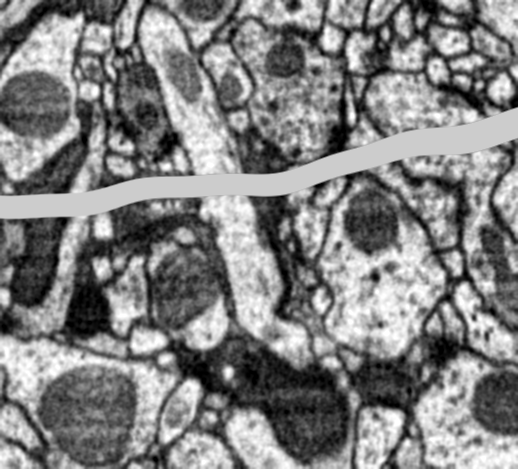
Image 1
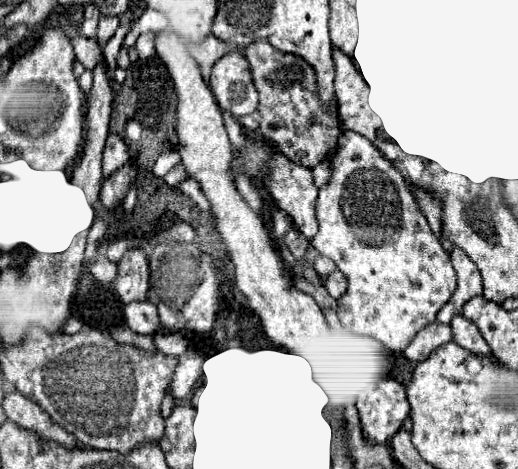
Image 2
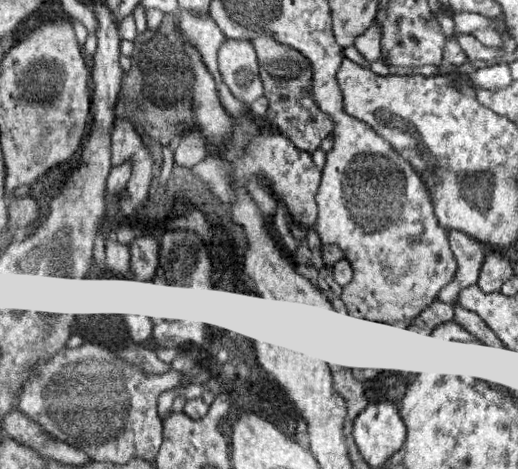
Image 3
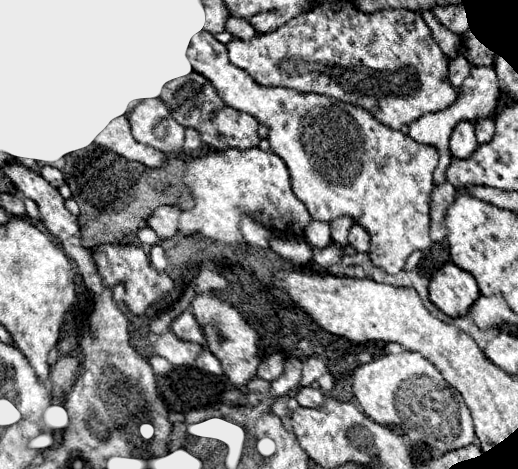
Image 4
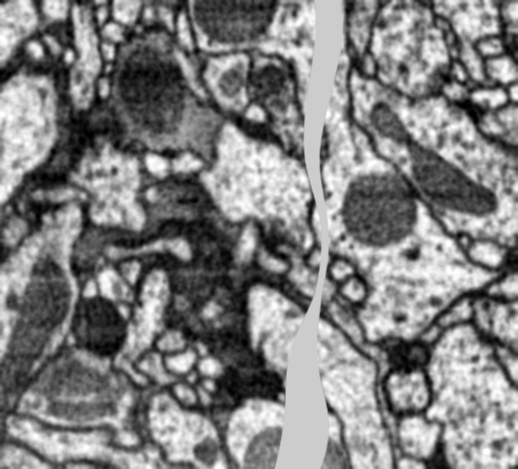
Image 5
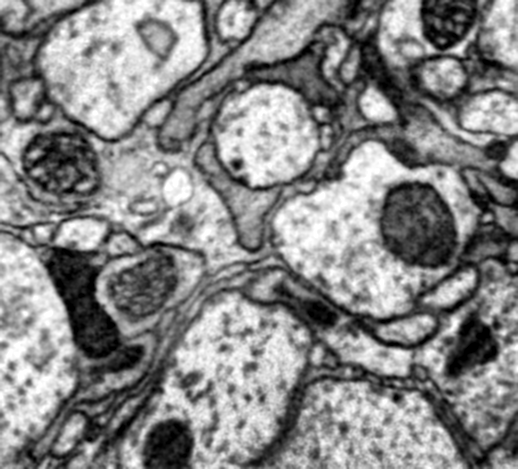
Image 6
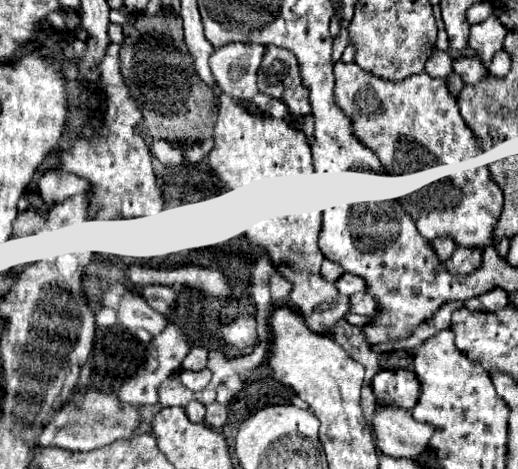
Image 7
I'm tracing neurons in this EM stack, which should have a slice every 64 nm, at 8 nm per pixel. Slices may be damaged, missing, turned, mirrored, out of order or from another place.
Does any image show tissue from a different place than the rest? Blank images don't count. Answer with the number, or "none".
6

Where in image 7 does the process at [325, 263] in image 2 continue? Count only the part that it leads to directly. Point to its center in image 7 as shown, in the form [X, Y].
[350, 284]

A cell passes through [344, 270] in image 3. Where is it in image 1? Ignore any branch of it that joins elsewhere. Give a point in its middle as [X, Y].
[321, 298]

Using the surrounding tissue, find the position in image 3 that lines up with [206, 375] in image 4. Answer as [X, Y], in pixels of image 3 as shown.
[127, 332]

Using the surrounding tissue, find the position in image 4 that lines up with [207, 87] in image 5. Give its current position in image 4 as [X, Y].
[143, 144]

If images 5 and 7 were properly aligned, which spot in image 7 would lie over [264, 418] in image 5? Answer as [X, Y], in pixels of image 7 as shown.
[281, 424]

